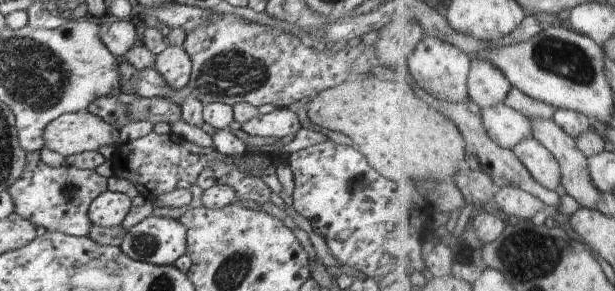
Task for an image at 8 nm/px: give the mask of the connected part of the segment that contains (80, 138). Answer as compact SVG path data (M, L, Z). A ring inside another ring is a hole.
M88 110L65 113L52 120L44 130L44 146L68 157L82 152L115 146L119 130Z

